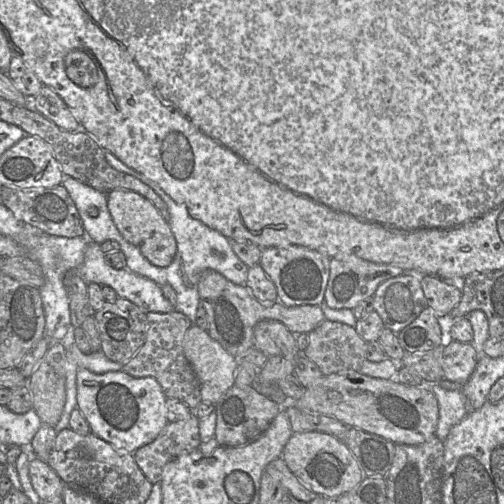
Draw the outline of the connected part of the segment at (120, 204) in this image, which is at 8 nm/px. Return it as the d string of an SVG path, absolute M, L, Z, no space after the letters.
M115 189L107 194L107 205L113 222L123 238L136 246L154 266L169 266L177 252L177 243L168 222L154 204L141 194L125 189Z

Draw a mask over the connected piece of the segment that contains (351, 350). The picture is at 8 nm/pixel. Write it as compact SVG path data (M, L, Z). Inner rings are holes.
M325 319L309 332L309 344L303 355L314 362L324 376L340 372L359 372L366 360L367 342L348 324Z

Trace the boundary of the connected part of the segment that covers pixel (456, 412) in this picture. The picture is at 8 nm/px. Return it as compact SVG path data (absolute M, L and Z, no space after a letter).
M439 385L430 391L438 402L439 419L435 435L444 442L450 429L469 414L467 399L461 390L447 390Z

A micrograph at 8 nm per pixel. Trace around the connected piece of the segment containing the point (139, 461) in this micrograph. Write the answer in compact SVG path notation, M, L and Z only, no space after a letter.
M195 412L178 422L169 422L151 443L137 449L134 460L151 484L160 483L163 468L179 456L199 448L199 419Z

